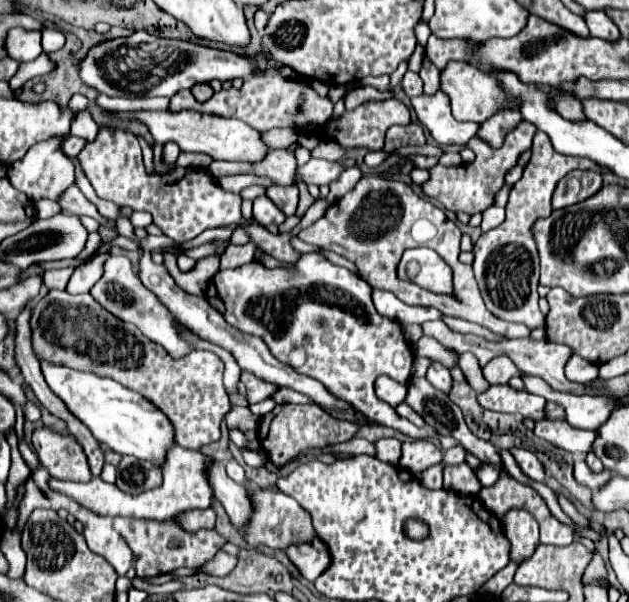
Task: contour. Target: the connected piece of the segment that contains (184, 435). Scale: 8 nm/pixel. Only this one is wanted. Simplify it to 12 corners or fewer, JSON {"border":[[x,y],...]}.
{"border":[[49,291],[33,349],[141,393],[201,449],[231,409],[223,361],[173,361],[97,301]]}

